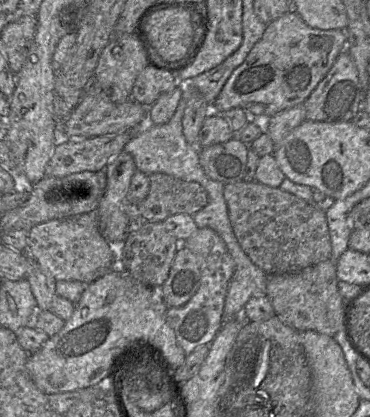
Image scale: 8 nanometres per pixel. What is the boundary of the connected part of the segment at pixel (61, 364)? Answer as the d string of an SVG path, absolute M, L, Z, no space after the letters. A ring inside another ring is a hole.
M113 268L87 285L79 302L75 304L72 316L38 351L29 354L26 368L37 388L46 395L94 387L107 378L112 359L117 354L129 344L142 341L158 347L173 369L177 369L183 365L187 355L167 322L168 308L161 286L148 286L132 277L123 268Z

